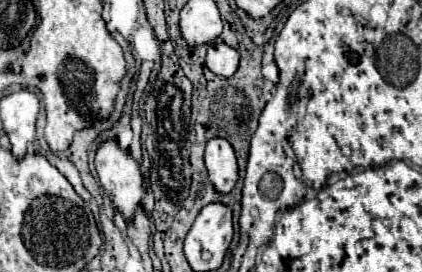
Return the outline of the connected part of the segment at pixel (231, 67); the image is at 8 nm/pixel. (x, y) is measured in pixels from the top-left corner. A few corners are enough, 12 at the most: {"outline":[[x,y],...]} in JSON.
{"outline":[[221,42],[209,44],[205,64],[213,74],[231,78],[239,52]]}

